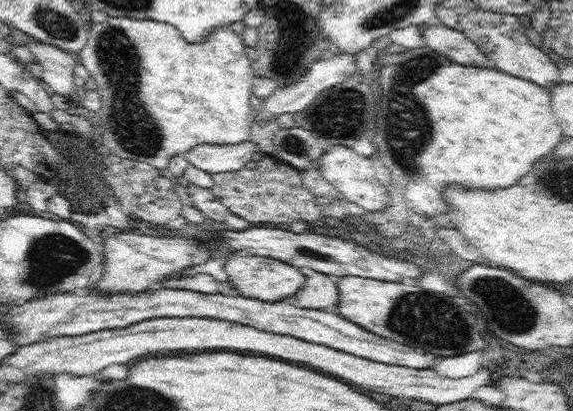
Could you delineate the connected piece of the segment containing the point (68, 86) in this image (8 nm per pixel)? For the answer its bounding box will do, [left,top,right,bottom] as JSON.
[27,41,78,96]

